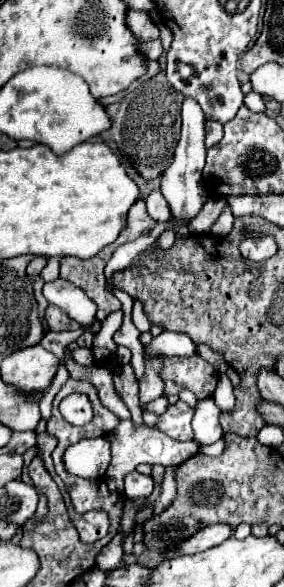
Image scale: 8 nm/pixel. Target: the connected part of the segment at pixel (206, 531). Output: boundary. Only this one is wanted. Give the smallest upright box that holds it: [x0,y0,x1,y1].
[162,523,232,559]

